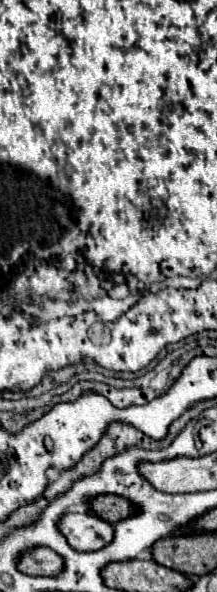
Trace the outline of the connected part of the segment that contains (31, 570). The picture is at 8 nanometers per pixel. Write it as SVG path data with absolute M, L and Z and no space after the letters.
M38 548L22 558L18 570L28 576L58 576L64 570L64 560L50 548Z

